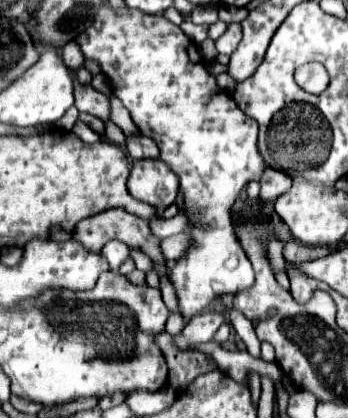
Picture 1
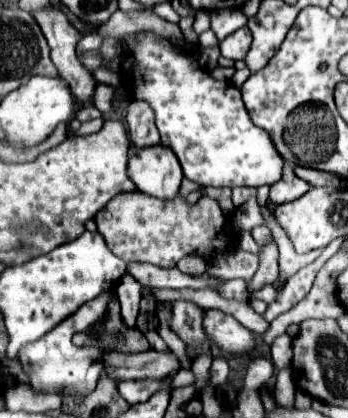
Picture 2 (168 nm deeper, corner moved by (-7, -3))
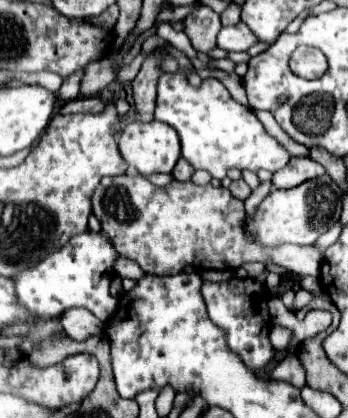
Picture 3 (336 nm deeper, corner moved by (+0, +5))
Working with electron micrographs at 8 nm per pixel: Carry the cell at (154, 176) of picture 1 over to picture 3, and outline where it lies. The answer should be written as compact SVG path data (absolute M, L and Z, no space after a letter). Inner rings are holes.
M134 120L124 126L120 138L118 138L118 148L122 158L130 168L134 168L138 174L154 174L154 172L164 172L170 174L180 158L180 138L176 136L176 130L168 124L160 124L158 120L152 120L148 124Z

